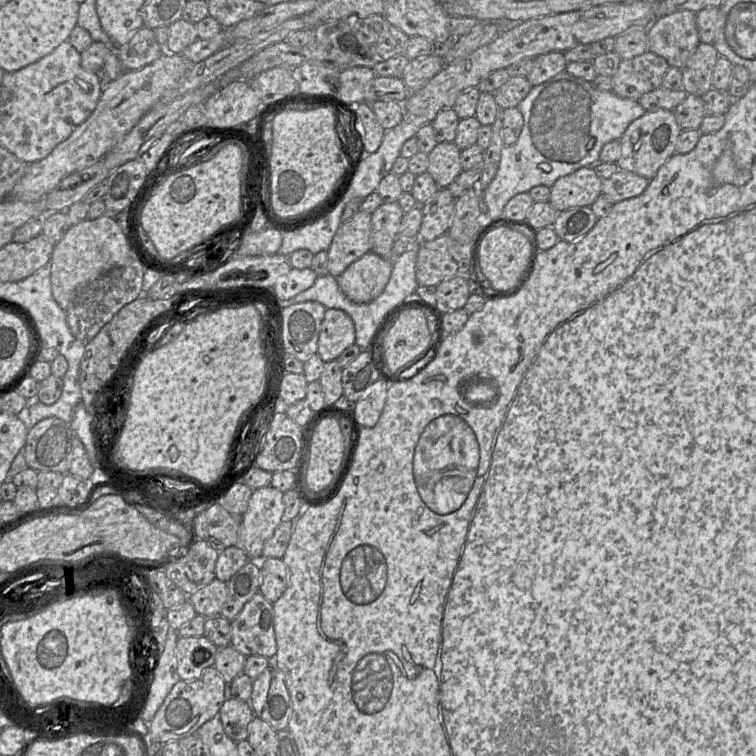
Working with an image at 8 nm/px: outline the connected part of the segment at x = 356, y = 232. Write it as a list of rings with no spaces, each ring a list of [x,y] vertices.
[[[359,210],[350,220],[341,223],[328,252],[328,273],[338,278],[353,262],[371,251],[371,214]]]

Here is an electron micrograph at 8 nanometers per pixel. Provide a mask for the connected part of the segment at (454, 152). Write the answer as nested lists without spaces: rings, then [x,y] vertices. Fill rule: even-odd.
[[[440,142],[428,154],[427,172],[439,188],[448,188],[462,172],[461,150],[454,142]]]

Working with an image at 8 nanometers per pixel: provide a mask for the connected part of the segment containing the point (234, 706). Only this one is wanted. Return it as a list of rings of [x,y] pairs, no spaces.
[[[226,699],[219,711],[226,735],[235,742],[246,740],[248,725],[255,717],[249,701]]]

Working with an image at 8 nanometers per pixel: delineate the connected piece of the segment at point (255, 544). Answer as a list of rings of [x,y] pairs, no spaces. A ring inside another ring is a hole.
[[[269,485],[254,489],[244,514],[240,517],[240,545],[249,559],[261,560],[265,542],[273,535],[276,527],[283,520],[283,493]]]

